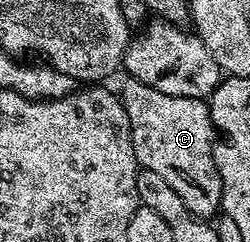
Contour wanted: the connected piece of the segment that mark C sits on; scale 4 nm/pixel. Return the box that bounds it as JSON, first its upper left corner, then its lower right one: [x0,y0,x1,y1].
[120,77,222,219]

